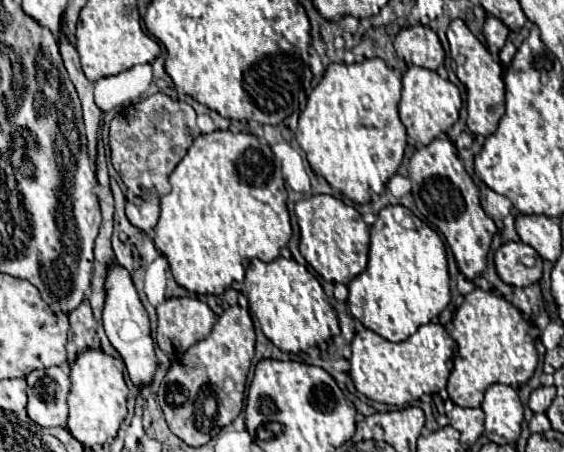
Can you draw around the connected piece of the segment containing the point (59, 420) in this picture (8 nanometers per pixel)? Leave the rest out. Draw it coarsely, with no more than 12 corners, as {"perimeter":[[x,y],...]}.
{"perimeter":[[69,372],[27,376],[27,414],[43,426],[67,424]]}

